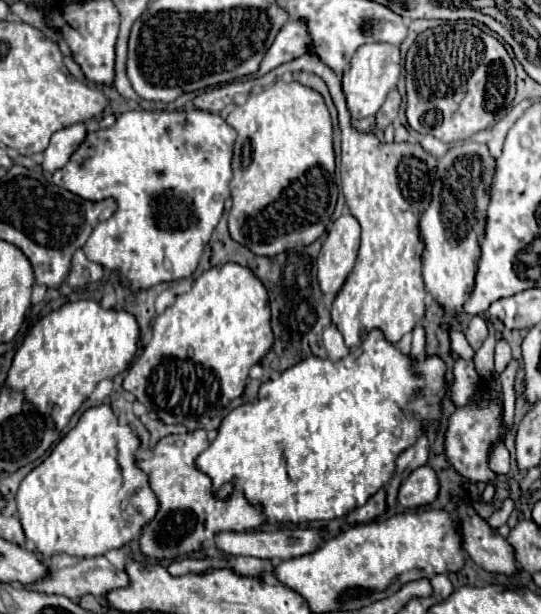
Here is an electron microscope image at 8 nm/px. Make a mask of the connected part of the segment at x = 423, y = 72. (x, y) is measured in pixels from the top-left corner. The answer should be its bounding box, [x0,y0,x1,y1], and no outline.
[405,21,515,143]

